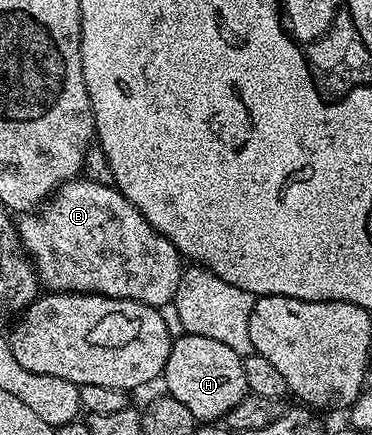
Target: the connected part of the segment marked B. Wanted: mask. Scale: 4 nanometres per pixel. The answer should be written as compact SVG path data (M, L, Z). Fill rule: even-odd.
M78 177L58 187L36 213L25 213L16 220L21 237L37 278L54 292L85 292L109 298L130 299L143 305L165 309L170 306L183 270L183 256L163 233L159 233L116 187L95 185L95 181Z

